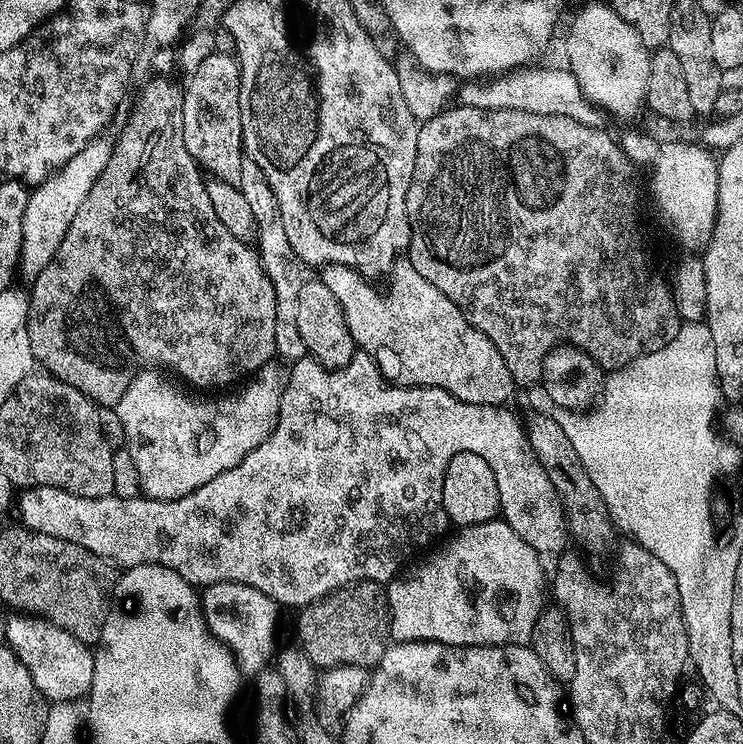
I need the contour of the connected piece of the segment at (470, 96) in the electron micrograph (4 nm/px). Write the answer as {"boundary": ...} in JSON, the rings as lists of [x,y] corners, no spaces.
{"boundary":[[[543,66],[518,68],[487,82],[468,82],[459,89],[461,105],[482,110],[526,110],[526,114],[550,114],[574,118],[586,126],[601,127],[605,113],[582,90],[578,78],[568,70],[554,70]]]}

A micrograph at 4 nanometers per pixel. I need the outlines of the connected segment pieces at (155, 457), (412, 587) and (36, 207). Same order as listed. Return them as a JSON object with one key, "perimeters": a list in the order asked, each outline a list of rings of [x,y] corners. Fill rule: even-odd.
{"perimeters":[[[[265,366],[247,381],[248,389],[240,397],[220,394],[217,400],[199,400],[187,396],[183,387],[175,388],[169,377],[160,370],[141,370],[126,388],[126,394],[116,403],[118,418],[122,418],[122,430],[126,441],[126,451],[138,466],[140,490],[149,500],[177,500],[198,486],[206,486],[210,478],[218,478],[226,470],[238,466],[250,450],[254,450],[270,435],[278,422],[280,413],[280,393],[282,372],[273,366]]],[[[502,518],[456,530],[440,553],[430,553],[428,560],[413,568],[405,567],[402,574],[387,581],[391,639],[401,644],[438,642],[463,648],[531,645],[534,622],[538,622],[538,614],[546,607],[546,576],[544,580],[540,560],[541,553],[534,551],[523,538],[518,538],[518,534],[514,534],[512,527]]],[[[108,134],[96,136],[66,166],[57,168],[51,176],[31,189],[26,204],[26,214],[22,224],[22,250],[20,252],[21,271],[34,278],[54,258],[62,238],[66,238],[66,230],[70,230],[70,222],[74,222],[74,214],[86,202],[86,194],[90,194],[90,186],[98,182],[98,174],[106,170],[106,162],[110,162],[113,137]]]]}

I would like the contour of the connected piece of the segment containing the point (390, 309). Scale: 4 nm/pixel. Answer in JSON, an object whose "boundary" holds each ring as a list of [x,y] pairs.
{"boundary":[[[332,264],[323,269],[323,282],[330,286],[334,298],[338,298],[338,306],[342,308],[346,326],[357,349],[365,352],[380,367],[380,373],[390,384],[399,384],[401,388],[441,388],[454,394],[454,398],[462,402],[478,406],[507,405],[507,400],[511,398],[512,391],[517,391],[518,385],[512,379],[502,354],[498,354],[494,342],[490,342],[490,338],[486,338],[482,330],[474,327],[462,314],[460,307],[450,302],[450,298],[446,298],[446,294],[438,290],[438,286],[426,282],[426,278],[418,274],[418,270],[410,266],[402,268],[395,273],[396,281],[393,282],[388,297],[371,288],[368,285],[371,283],[352,268]]]}

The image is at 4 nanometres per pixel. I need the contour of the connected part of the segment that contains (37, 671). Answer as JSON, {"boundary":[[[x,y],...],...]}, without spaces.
{"boundary":[[[16,616],[8,624],[7,647],[18,654],[22,666],[30,670],[34,686],[49,702],[80,702],[85,699],[94,682],[93,649],[83,644],[74,634],[32,616]]]}

